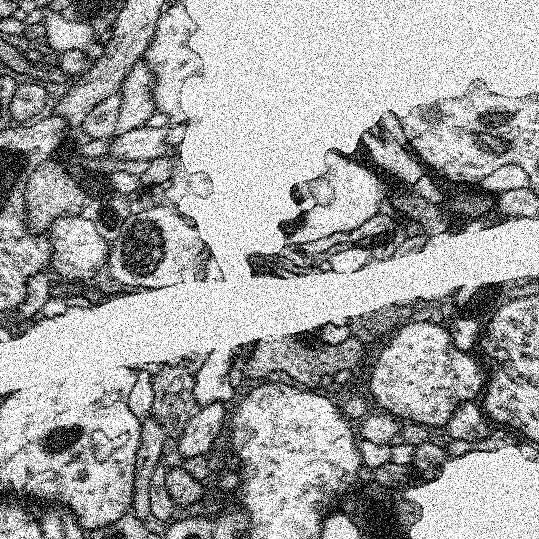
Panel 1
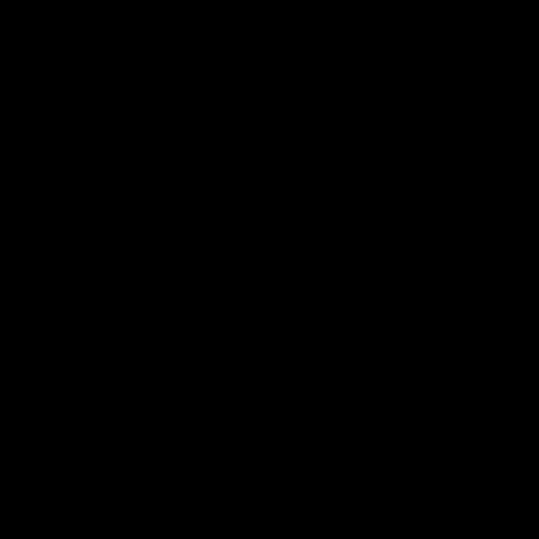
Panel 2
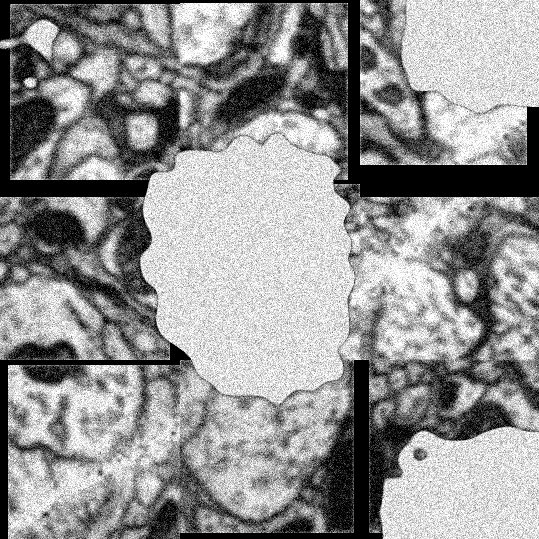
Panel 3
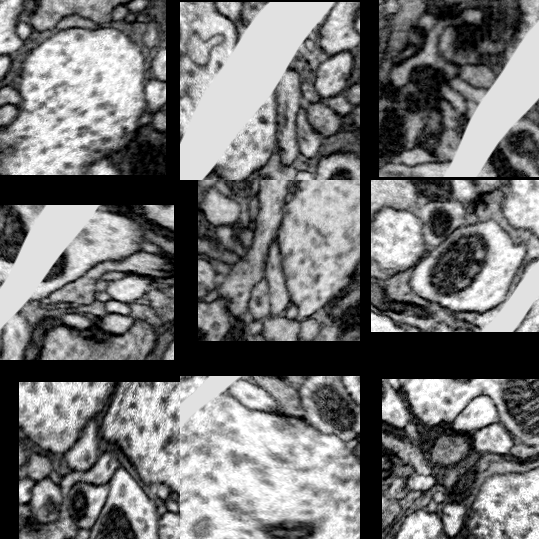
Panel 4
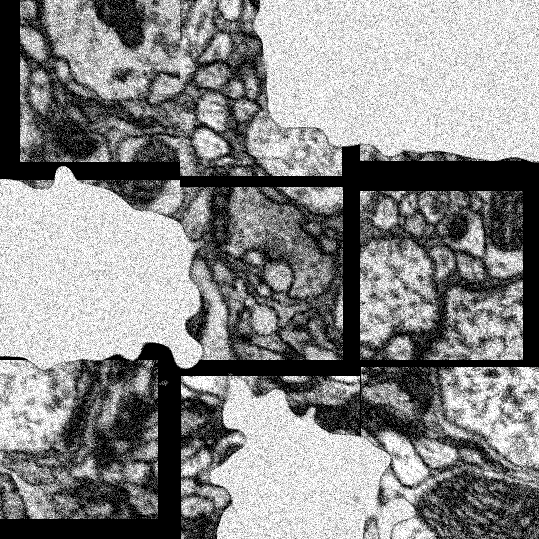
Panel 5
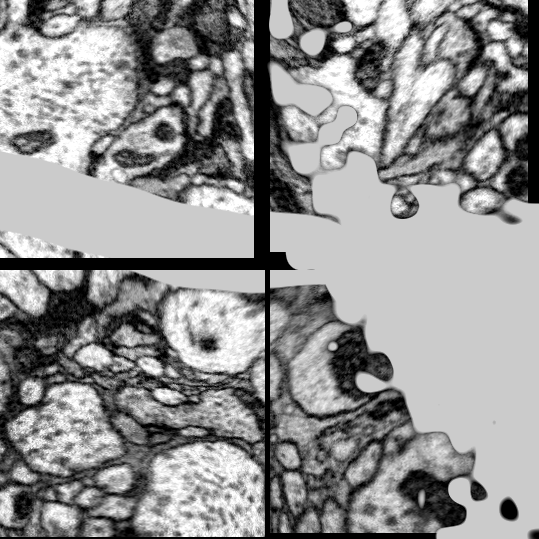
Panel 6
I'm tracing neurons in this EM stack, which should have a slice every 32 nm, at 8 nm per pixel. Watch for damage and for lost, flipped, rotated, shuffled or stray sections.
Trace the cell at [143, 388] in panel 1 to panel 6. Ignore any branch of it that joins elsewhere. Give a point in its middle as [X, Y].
[359, 473]

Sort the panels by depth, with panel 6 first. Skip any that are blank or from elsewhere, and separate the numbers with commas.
6, 3, 5, 4, 1

